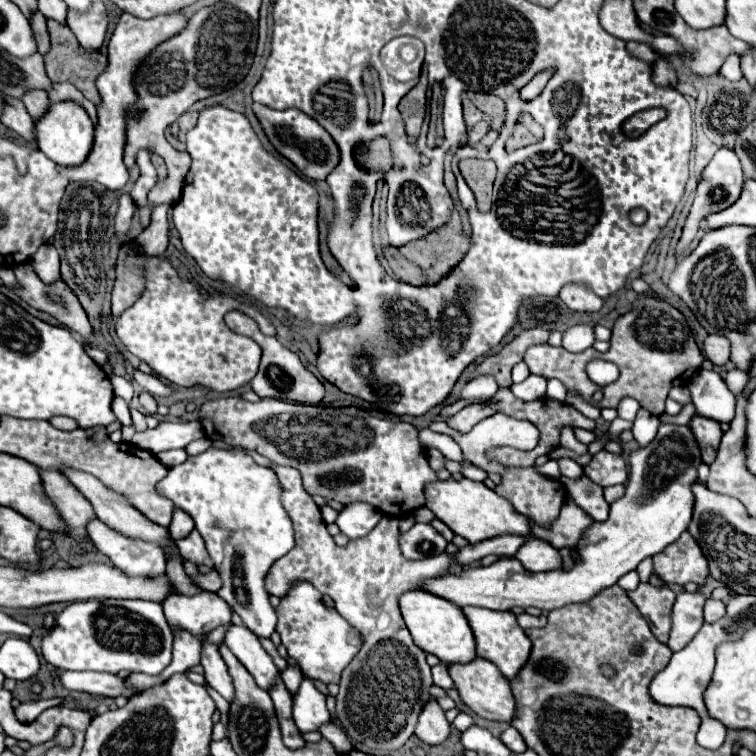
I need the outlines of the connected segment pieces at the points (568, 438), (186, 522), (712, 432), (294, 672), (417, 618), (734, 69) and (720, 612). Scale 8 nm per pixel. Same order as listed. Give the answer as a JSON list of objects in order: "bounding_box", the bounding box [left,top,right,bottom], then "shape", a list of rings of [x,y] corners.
[{"bounding_box":[560,426,588,454],"shape":[[[564,426],[564,428],[562,428],[560,442],[562,442],[562,446],[574,450],[576,454],[586,454],[586,452],[588,452],[588,446],[582,444],[582,442],[574,436],[574,428],[572,428],[572,426]]]},{"bounding_box":[168,508,194,540],"shape":[[[176,508],[174,510],[174,518],[172,518],[168,530],[170,530],[174,540],[180,540],[182,536],[188,536],[194,530],[194,520],[182,508]]]},{"bounding_box":[690,416,722,464],"shape":[[[694,416],[690,420],[690,430],[700,446],[700,454],[702,454],[702,462],[712,464],[716,460],[716,452],[720,446],[720,438],[722,438],[722,430],[720,430],[720,422],[716,420],[708,420],[704,416]]]},{"bounding_box":[282,666,302,692],"shape":[[[288,666],[286,670],[282,670],[282,680],[286,684],[286,688],[290,692],[296,692],[296,686],[300,686],[300,680],[302,680],[302,672],[298,666]]]},{"bounding_box":[400,590,476,664],"shape":[[[408,590],[400,596],[400,612],[404,616],[408,630],[412,632],[414,644],[420,650],[424,650],[426,654],[434,654],[444,664],[454,664],[454,662],[466,664],[466,662],[474,660],[474,656],[476,656],[474,634],[462,614],[462,610],[456,604],[446,602],[438,596],[432,596],[430,592],[424,592],[424,590]]]},{"bounding_box":[720,54,742,82],"shape":[[[730,54],[730,56],[724,60],[724,64],[722,64],[722,68],[720,68],[720,74],[722,74],[724,78],[732,80],[732,82],[740,80],[740,78],[742,78],[742,70],[740,70],[740,56],[738,56],[738,54]]]},{"bounding_box":[704,600,726,624],"shape":[[[706,600],[706,606],[704,606],[704,620],[708,624],[712,622],[718,622],[726,612],[726,606],[720,602],[720,600]]]}]

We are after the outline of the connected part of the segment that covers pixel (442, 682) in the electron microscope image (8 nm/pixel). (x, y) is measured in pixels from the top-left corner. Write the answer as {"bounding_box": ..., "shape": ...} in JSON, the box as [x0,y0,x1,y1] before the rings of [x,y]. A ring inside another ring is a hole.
{"bounding_box":[432,664,454,690],"shape":[[[438,664],[438,666],[432,668],[432,680],[434,680],[436,686],[440,686],[440,688],[444,688],[444,690],[454,688],[454,682],[452,682],[452,678],[448,676],[448,668],[446,668],[444,664]]]}

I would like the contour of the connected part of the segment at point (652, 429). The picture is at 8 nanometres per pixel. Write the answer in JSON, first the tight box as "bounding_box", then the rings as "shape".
{"bounding_box":[632,408,660,446],"shape":[[[640,408],[638,416],[636,416],[636,420],[634,420],[632,434],[634,434],[634,438],[636,438],[636,442],[638,442],[640,446],[646,446],[646,444],[650,444],[650,442],[656,438],[658,426],[660,426],[658,416],[650,414],[646,408]]]}

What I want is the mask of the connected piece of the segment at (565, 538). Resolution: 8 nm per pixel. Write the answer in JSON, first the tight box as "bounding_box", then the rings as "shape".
{"bounding_box":[530,496,592,548],"shape":[[[568,496],[568,502],[564,504],[562,512],[556,520],[552,520],[552,524],[546,526],[538,526],[532,518],[530,518],[530,534],[538,540],[544,540],[548,544],[552,544],[554,548],[574,548],[576,542],[580,540],[584,528],[588,528],[588,524],[592,524],[590,516],[586,516],[586,512],[572,504],[572,500]]]}

